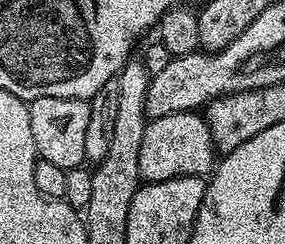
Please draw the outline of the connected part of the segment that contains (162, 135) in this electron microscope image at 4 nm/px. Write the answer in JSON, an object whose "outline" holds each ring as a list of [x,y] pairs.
{"outline":[[[181,112],[180,114],[164,114],[164,118],[150,120],[144,130],[144,142],[140,142],[140,166],[138,175],[146,182],[164,182],[168,178],[181,176],[209,177],[216,167],[216,149],[212,142],[210,128],[206,124],[205,115],[198,112]]]}

